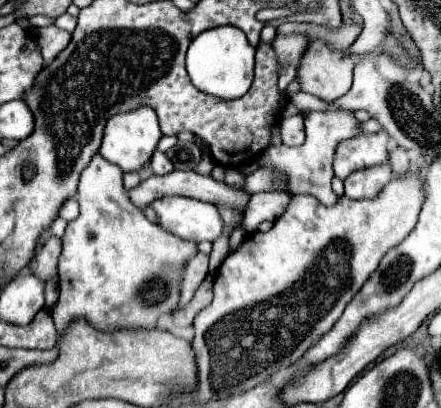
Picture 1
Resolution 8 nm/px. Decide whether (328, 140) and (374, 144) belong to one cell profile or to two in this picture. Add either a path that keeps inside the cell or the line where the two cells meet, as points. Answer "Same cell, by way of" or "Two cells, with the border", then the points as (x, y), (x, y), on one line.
Two cells, with the border (335, 176), (333, 162), (336, 147), (342, 141), (346, 141), (346, 139), (365, 134)

